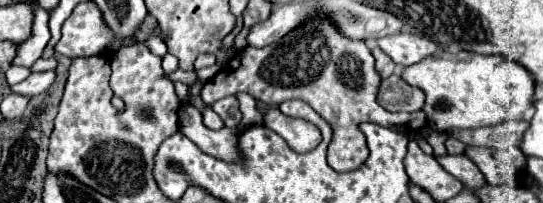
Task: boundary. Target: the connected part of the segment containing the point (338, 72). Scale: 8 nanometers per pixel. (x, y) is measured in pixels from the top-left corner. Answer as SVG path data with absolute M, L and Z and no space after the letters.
M308 22L300 30L284 36L280 42L264 48L246 46L240 50L238 68L236 56L202 88L202 100L212 106L220 98L246 92L264 104L278 106L286 100L304 100L330 126L332 142L328 146L328 164L336 172L350 172L366 162L366 142L360 132L362 122L374 122L392 130L418 132L428 124L426 114L420 112L388 112L376 102L380 76L374 70L374 56L364 42L348 40L336 34L328 22Z

